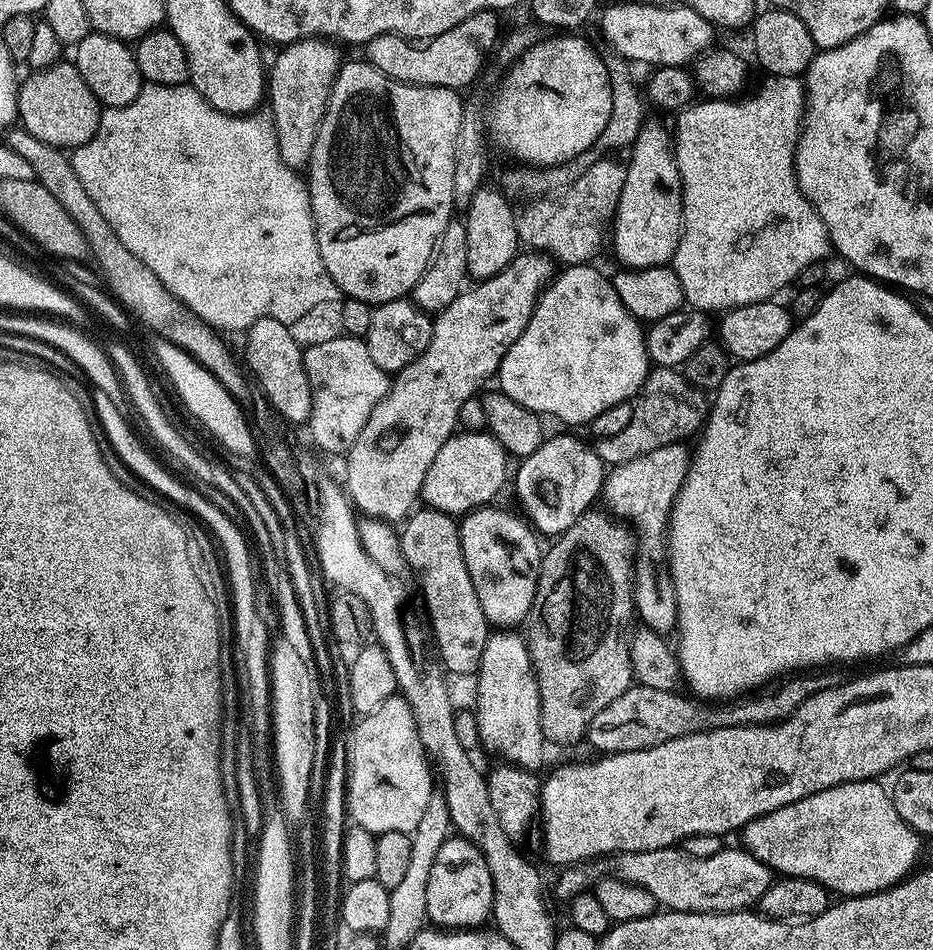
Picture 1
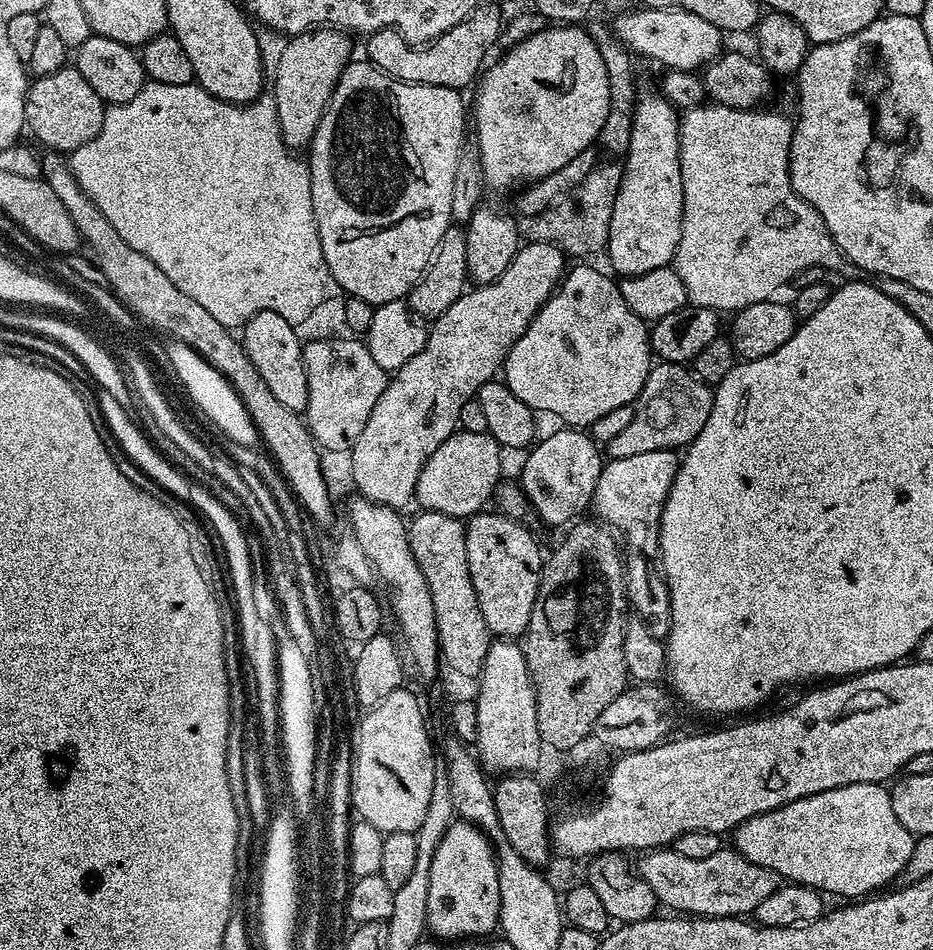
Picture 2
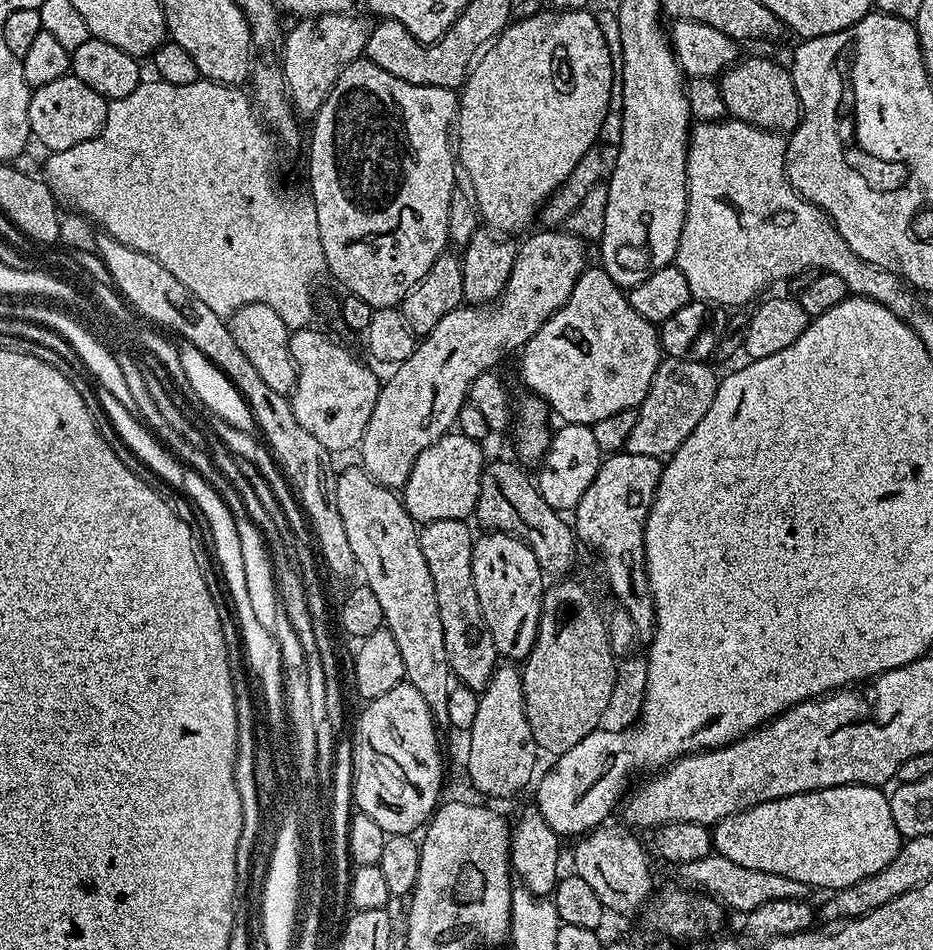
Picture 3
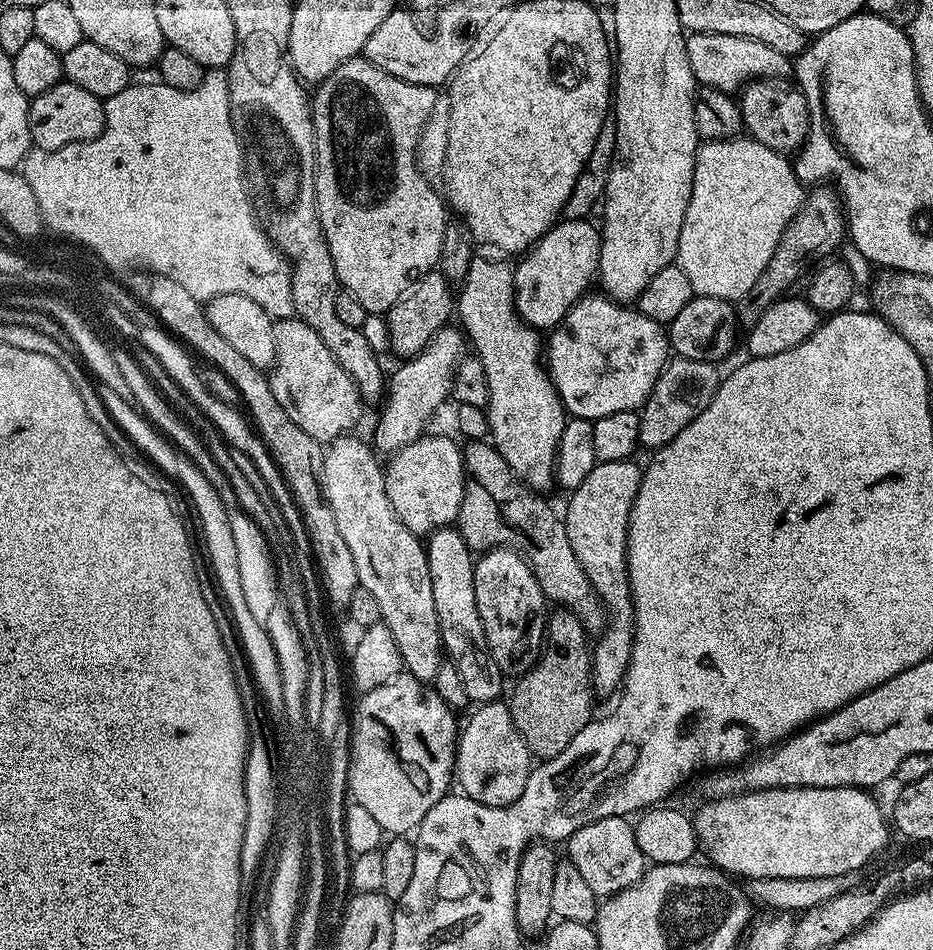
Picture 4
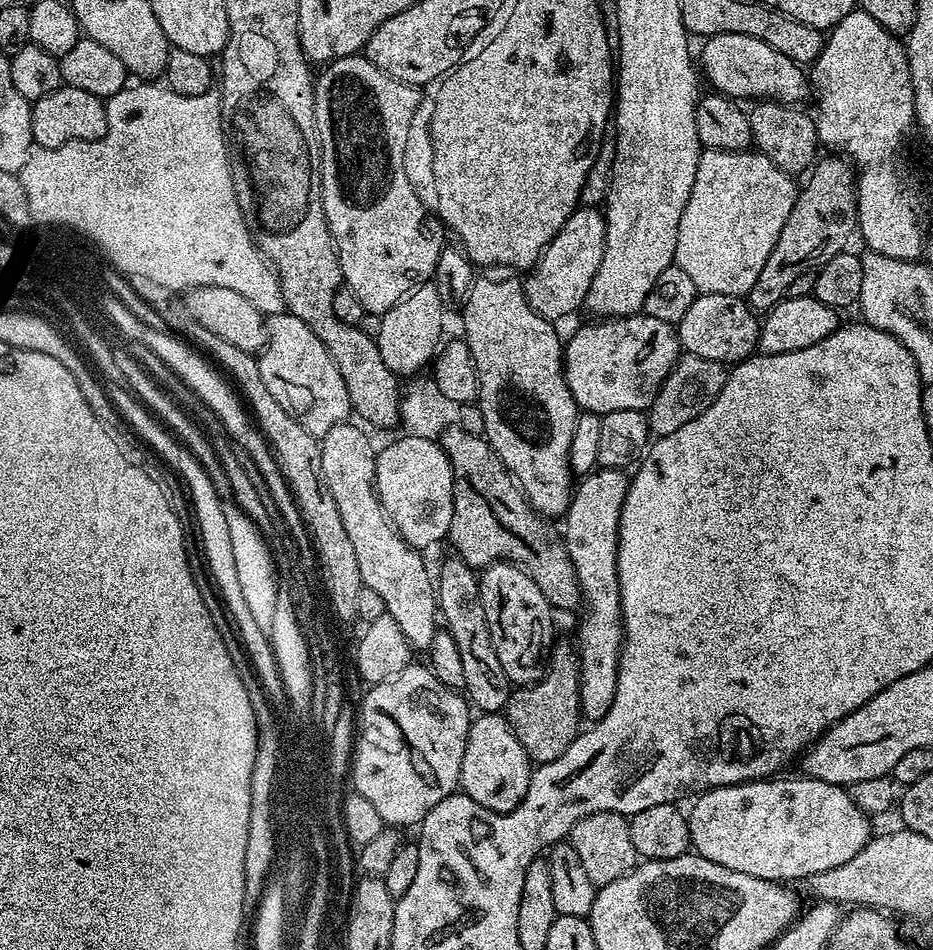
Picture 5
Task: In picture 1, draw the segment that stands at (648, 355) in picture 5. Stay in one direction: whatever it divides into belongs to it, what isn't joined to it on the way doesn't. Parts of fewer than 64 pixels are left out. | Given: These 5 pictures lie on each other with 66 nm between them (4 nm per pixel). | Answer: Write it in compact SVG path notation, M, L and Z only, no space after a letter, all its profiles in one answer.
M591 263L573 264L555 273L554 279L537 298L530 322L526 322L526 330L522 330L518 342L514 342L514 346L510 346L510 350L502 358L498 373L499 391L514 398L514 402L526 406L532 412L540 413L541 417L553 416L554 419L561 420L564 424L588 426L591 425L594 418L598 418L598 414L602 414L602 410L608 410L610 406L629 403L639 393L650 371L650 361L644 341L645 329L642 327L641 321L634 319L630 310L626 310L626 306L622 306L622 298L618 298L618 290L614 290L611 279L607 275L604 277L598 269L592 267Z

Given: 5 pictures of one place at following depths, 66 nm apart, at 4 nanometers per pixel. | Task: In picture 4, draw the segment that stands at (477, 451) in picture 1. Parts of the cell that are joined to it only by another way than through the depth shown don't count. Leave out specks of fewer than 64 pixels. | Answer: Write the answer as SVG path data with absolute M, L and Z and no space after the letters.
M425 434L398 450L387 461L384 481L390 504L398 518L424 538L440 528L455 525L460 519L460 507L464 501L466 469L461 445L448 436Z

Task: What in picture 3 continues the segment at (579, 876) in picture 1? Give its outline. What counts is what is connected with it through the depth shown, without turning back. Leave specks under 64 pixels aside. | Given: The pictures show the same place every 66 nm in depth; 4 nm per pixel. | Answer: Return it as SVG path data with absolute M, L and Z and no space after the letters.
M711 854L700 861L679 865L678 872L685 885L699 890L724 905L725 909L732 908L739 914L747 914L766 902L775 902L779 899L805 899L810 889L807 884L794 882L794 878L782 878L782 874L766 874L766 870L746 870L746 866L738 866L738 862L730 862L730 858Z

